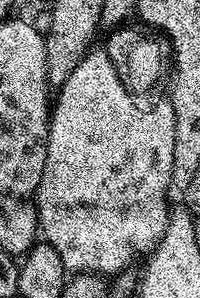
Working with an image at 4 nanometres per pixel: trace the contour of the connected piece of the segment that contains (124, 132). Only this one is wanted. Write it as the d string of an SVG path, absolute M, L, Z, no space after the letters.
M103 49L88 51L81 65L77 65L77 69L69 73L69 81L65 81L65 85L58 88L54 96L51 108L51 128L47 131L45 169L41 173L41 181L35 194L35 209L39 213L39 230L42 238L49 245L53 245L53 249L57 249L57 253L61 255L63 267L68 273L86 273L104 277L120 275L123 271L134 268L136 266L134 263L139 258L142 260L150 256L151 252L159 246L167 229L167 220L171 217L169 192L175 160L175 117L171 113L163 116L135 113L135 109L131 109L129 105L131 101L127 95L124 95L123 87L119 86L119 77L114 69L113 61Z

